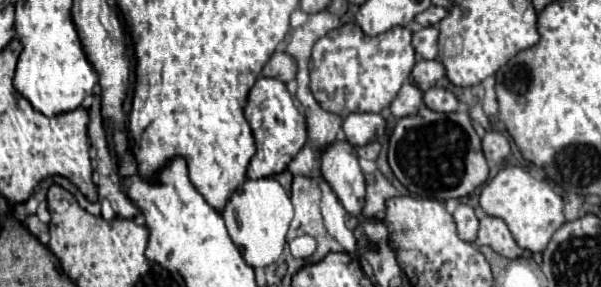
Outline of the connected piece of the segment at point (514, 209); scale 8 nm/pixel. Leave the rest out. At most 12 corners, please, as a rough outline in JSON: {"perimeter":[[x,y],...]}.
{"perimeter":[[505,167],[479,203],[519,247],[541,253],[580,197]]}

